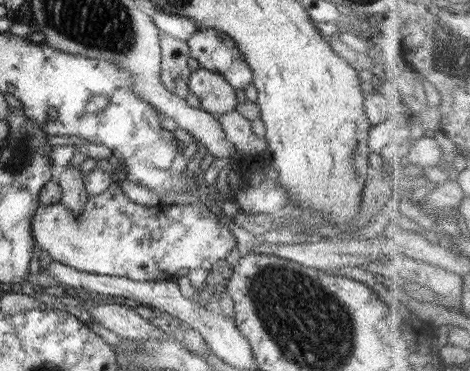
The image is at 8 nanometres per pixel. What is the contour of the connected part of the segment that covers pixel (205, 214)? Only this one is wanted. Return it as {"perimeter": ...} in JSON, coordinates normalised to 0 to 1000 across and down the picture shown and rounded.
{"perimeter":[[[238,491],[236,501],[211,526],[187,528],[177,574],[160,585],[143,558],[123,547],[79,561],[66,590],[66,620],[74,652],[89,668],[91,682],[109,690],[111,701],[138,717],[162,722],[189,739],[221,739],[277,749],[296,757],[345,757],[377,752],[372,736],[385,722],[394,728],[449,728],[502,660],[500,639],[485,609],[443,566],[432,544],[381,553],[347,553],[311,561],[296,547],[279,544],[264,523],[255,499]]]}

